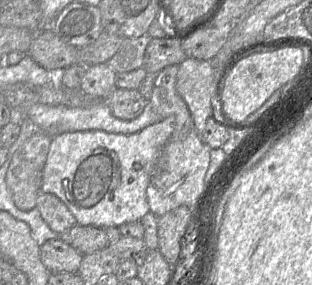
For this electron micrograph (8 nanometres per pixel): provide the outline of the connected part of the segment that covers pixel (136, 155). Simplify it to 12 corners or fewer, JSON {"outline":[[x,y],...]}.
{"outline":[[169,116],[53,136],[40,191],[81,226],[150,211]]}

